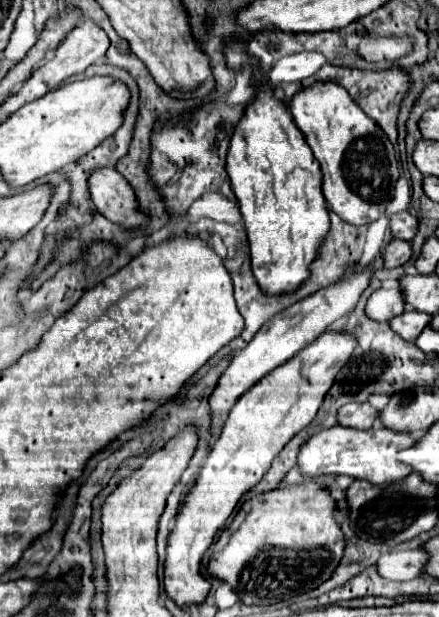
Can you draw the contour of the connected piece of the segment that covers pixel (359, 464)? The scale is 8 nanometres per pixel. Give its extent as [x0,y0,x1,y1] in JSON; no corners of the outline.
[299,424,419,484]

